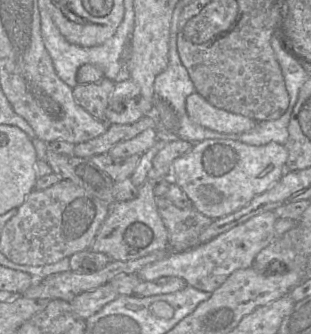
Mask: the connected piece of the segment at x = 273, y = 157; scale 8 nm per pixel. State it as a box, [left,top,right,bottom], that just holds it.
[171,139,286,219]

